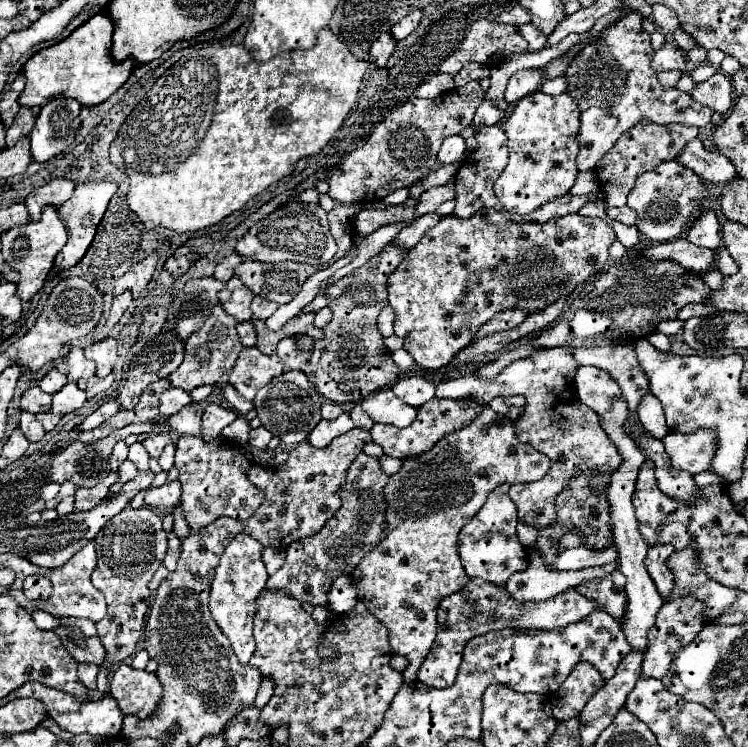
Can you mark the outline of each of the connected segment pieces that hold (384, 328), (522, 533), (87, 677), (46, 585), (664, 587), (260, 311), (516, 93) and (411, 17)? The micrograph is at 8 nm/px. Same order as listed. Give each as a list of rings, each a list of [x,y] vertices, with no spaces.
[[[384,307],[382,313],[378,315],[378,333],[382,333],[382,337],[390,337],[392,323],[394,323],[394,311],[390,307]]]
[[[522,521],[518,523],[518,539],[520,539],[520,543],[522,543],[524,547],[534,545],[536,535],[538,535],[538,531],[534,531],[534,527],[530,527],[530,525],[522,525]]]
[[[78,663],[78,679],[80,679],[88,689],[94,689],[94,685],[96,685],[96,673],[98,673],[98,665]]]
[[[28,577],[24,581],[24,591],[30,599],[44,599],[50,595],[50,581],[46,577]]]
[[[658,545],[654,549],[650,547],[646,561],[644,561],[644,565],[664,601],[670,597],[670,585],[674,585],[674,577],[670,577],[670,569],[666,569],[666,557],[670,557],[670,553],[674,553],[672,545]]]
[[[254,297],[254,301],[252,301],[252,313],[254,313],[256,319],[266,321],[274,311],[276,311],[276,303],[272,303],[272,301],[264,299],[264,297]]]
[[[522,69],[514,73],[506,85],[506,101],[516,103],[522,97],[538,91],[542,85],[542,71],[538,69]]]
[[[416,9],[416,11],[408,13],[404,19],[400,19],[396,25],[392,25],[390,33],[394,35],[394,39],[404,39],[404,37],[408,37],[408,35],[418,27],[420,17],[422,17],[422,11]]]

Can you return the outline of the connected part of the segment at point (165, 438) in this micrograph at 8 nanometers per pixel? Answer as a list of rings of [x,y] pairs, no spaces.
[[[168,433],[148,435],[148,437],[142,441],[142,445],[144,445],[144,447],[146,447],[146,451],[148,451],[148,455],[150,455],[150,457],[154,457],[154,459],[158,459],[158,457],[160,457],[162,449],[164,449],[168,443],[170,443],[170,435],[168,435]]]

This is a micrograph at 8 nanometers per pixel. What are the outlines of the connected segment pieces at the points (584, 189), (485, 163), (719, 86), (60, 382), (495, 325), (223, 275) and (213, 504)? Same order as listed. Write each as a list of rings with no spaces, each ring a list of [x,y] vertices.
[[[590,171],[590,173],[580,173],[574,187],[570,189],[572,195],[584,195],[584,197],[590,197],[590,195],[598,195],[600,189],[598,189],[598,179],[596,175]]]
[[[484,125],[478,129],[478,133],[474,135],[478,141],[478,147],[474,151],[468,153],[468,157],[462,161],[462,167],[458,169],[456,177],[454,177],[454,185],[456,185],[456,207],[454,207],[454,215],[456,217],[472,217],[476,211],[480,209],[496,209],[496,211],[504,211],[498,197],[492,191],[492,183],[498,179],[500,171],[506,167],[508,163],[508,147],[506,147],[506,135],[502,131],[500,125]]]
[[[716,73],[708,81],[698,83],[690,91],[690,95],[694,101],[698,101],[702,105],[706,105],[718,113],[726,113],[732,103],[732,83],[726,75]]]
[[[48,369],[48,373],[38,381],[38,387],[42,389],[42,391],[46,391],[46,393],[56,393],[56,391],[60,391],[64,385],[66,385],[66,375],[64,373],[60,373],[58,369]]]
[[[504,309],[502,313],[496,313],[486,325],[482,325],[482,329],[478,329],[476,337],[486,337],[490,333],[502,331],[502,329],[512,329],[516,325],[522,323],[522,319],[526,319],[528,313],[522,313],[522,309]]]
[[[238,253],[228,255],[226,259],[222,259],[222,261],[216,265],[216,269],[214,269],[214,277],[226,283],[226,281],[234,275],[234,267],[236,267],[240,261],[242,261],[242,257],[238,257]]]
[[[182,435],[176,443],[174,465],[180,473],[178,481],[182,483],[180,507],[192,529],[202,529],[222,515],[234,519],[248,519],[262,503],[262,491],[254,487],[246,477],[250,461],[244,457],[244,453],[240,453],[238,445],[218,447],[214,443],[202,441],[200,437]]]

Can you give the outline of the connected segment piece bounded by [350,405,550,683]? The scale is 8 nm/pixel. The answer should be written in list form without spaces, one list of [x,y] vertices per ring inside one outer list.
[[[488,405],[482,413],[464,425],[462,429],[448,433],[442,437],[432,449],[420,453],[416,457],[404,459],[402,469],[394,473],[384,485],[384,501],[386,501],[386,537],[378,543],[362,563],[350,573],[352,583],[358,589],[360,601],[368,607],[368,611],[388,629],[388,641],[392,653],[408,659],[408,667],[402,671],[404,683],[416,681],[418,667],[422,665],[426,653],[430,651],[436,639],[436,609],[438,603],[450,593],[460,591],[468,583],[468,575],[458,557],[458,533],[460,529],[480,511],[488,493],[500,483],[530,483],[538,481],[550,469],[550,459],[538,453],[532,445],[524,445],[516,439],[514,423]]]

